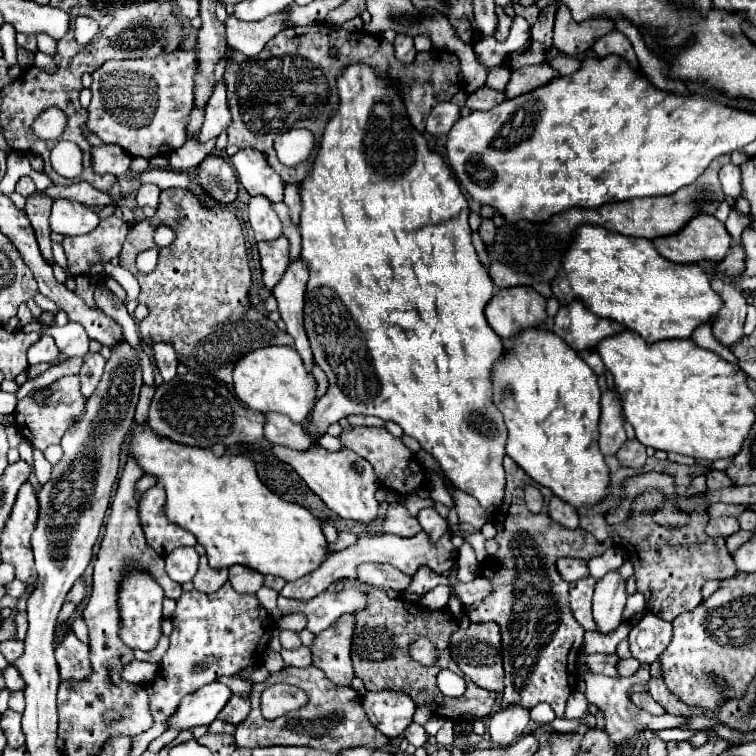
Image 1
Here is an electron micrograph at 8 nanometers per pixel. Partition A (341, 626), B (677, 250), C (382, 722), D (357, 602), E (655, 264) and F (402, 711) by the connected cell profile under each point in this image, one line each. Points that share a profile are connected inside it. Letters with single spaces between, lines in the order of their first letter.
A
B
C F
D
E

